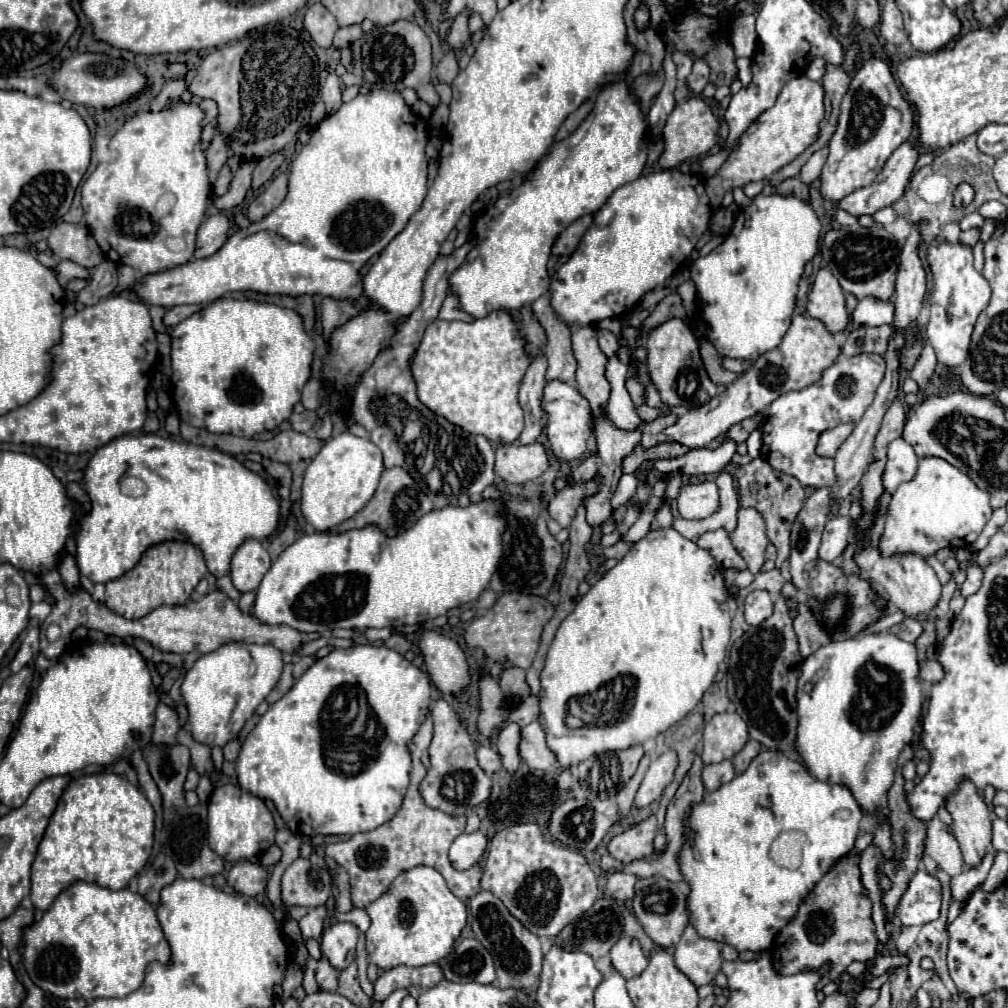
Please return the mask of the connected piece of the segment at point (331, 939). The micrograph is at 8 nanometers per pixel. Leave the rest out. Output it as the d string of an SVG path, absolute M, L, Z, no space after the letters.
M335 922L321 936L321 950L323 956L337 968L343 970L355 958L355 944L357 944L359 930L351 922Z

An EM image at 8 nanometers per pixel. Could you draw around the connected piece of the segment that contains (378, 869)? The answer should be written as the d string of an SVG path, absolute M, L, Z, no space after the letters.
M415 758L411 784L405 794L401 812L397 812L389 822L385 822L383 826L379 826L371 832L355 834L345 842L327 846L327 856L333 858L349 874L353 908L367 908L369 902L375 902L381 894L385 894L389 890L391 882L401 872L421 866L421 864L439 870L445 876L449 890L461 900L469 900L481 890L481 886L479 886L481 874L483 874L481 864L459 872L451 866L451 862L447 858L447 850L449 850L451 842L465 830L465 816L453 816L453 814L445 814L441 810L433 810L433 808L425 806L425 802L419 794L419 784L425 778L425 774L427 774L427 768L421 764L419 758Z

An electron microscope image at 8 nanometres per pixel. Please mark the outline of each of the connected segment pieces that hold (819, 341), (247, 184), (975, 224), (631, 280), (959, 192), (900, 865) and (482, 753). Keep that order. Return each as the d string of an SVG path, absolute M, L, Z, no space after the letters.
M797 314L793 316L793 322L777 348L761 354L745 374L741 374L733 384L727 386L723 394L717 394L701 408L697 410L693 408L685 416L679 416L673 426L663 430L663 434L667 436L669 442L679 442L689 450L703 448L719 434L725 434L733 424L739 424L741 420L763 412L781 394L791 390L801 390L817 382L823 370L829 368L839 354L841 346L837 344L835 336L829 334L829 330L823 326L821 320Z
M241 162L239 170L237 170L235 176L233 176L233 182L231 182L231 186L229 186L229 192L213 200L213 204L215 204L219 210L231 210L231 208L235 208L237 204L243 202L247 190L251 188L251 174L253 174L255 164L257 164L257 162Z
M971 212L967 216L963 216L959 220L959 228L961 230L969 230L969 228L981 228L983 226L983 216L979 212Z
M677 168L653 172L617 188L609 202L594 214L591 228L587 234L583 234L571 258L557 270L557 276L551 280L549 298L555 318L569 328L581 328L605 318L619 318L629 314L629 310L635 308L645 292L651 292L655 286L663 284L693 252L697 240L707 230L709 218L711 206L703 182L697 176L681 174Z
M969 184L957 186L953 194L955 194L955 204L957 206L965 206L965 204L969 204L973 200L973 188Z
M911 744L905 746L905 750L901 752L901 758L899 758L899 768L897 768L897 776L895 776L895 782L893 782L893 788L889 790L889 808L891 808L891 834L893 834L893 842L895 842L895 858L893 860L883 860L879 864L879 872L887 874L891 880L893 880L893 888L889 892L883 892L881 898L883 898L883 906L887 908L889 916L893 916L899 900L901 900L901 894L905 894L905 886L911 882L913 874L919 870L919 862L923 858L923 850L925 850L925 830L927 830L927 824L919 818L915 818L909 810L909 804L907 804L907 796L905 796L905 790L903 790L903 776L901 776L901 768L907 760L913 758L913 748Z
M489 746L477 748L477 762L487 774L493 774L493 772L497 772L501 768L501 756Z

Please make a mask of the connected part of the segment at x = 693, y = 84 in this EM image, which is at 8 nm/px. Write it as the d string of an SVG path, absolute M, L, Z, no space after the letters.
M697 58L695 64L693 64L693 72L691 72L691 76L687 78L689 88L691 88L693 94L701 94L701 92L703 92L703 88L705 88L707 82L709 82L709 74L711 74L711 68L707 66L707 62L701 60L701 58Z

